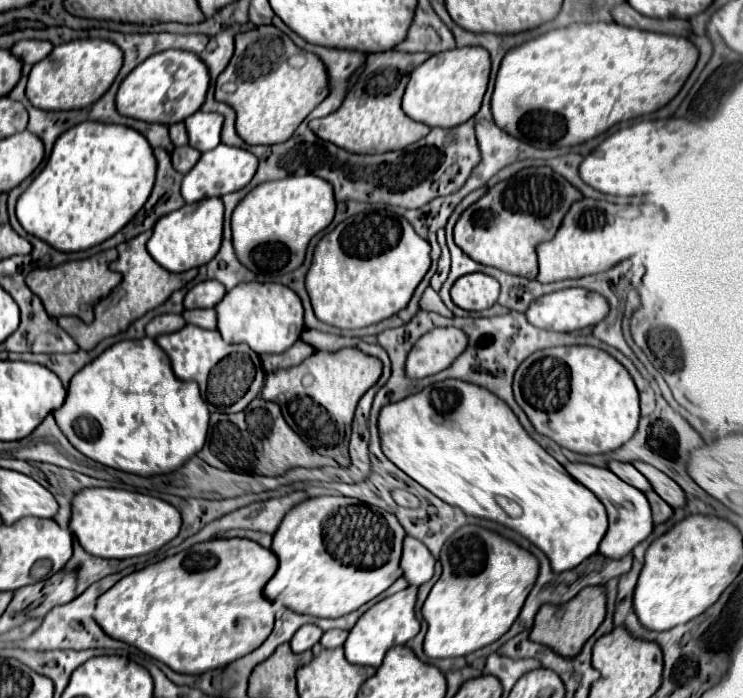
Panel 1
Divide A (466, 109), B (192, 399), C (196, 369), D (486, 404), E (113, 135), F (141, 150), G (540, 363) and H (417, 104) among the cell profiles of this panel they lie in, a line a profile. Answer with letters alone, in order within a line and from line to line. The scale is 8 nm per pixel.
A H
B
C
D
E F
G

